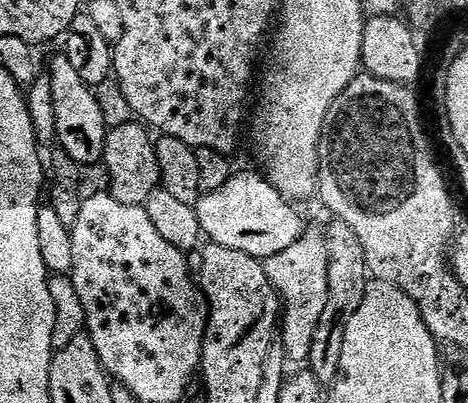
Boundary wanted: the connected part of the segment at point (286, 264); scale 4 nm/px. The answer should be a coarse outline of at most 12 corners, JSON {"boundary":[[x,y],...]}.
{"boundary":[[324,238],[265,260],[287,364],[305,364],[328,298]]}

